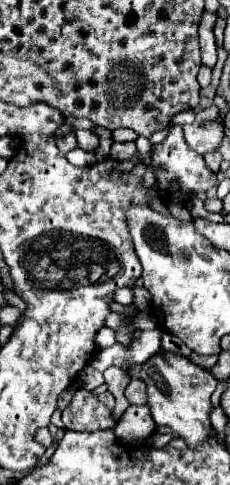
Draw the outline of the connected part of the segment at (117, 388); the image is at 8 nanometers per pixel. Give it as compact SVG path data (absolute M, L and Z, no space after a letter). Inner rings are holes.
M111 366L103 372L105 383L116 401L112 411L113 418L119 421L124 411L129 407L129 402L124 396L124 391L131 381L129 373L117 366Z

